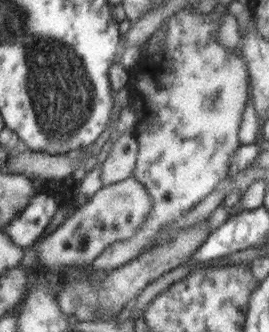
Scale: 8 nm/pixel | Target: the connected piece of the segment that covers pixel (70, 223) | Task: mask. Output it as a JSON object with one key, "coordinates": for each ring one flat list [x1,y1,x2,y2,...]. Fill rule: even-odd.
{"coordinates":[[131,176,124,181,102,186,81,206,71,212,60,225,54,225,45,238,33,242,31,251,43,266,71,265,80,267,91,262,103,249,117,240,125,240,141,226,151,210,151,197,145,187]]}

